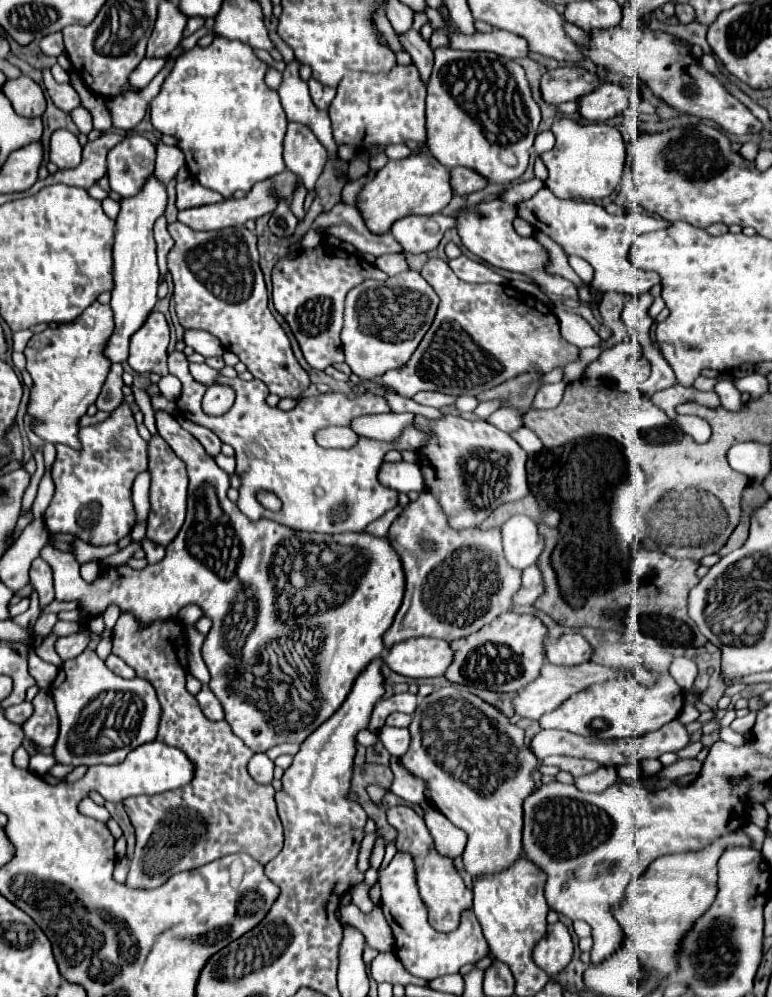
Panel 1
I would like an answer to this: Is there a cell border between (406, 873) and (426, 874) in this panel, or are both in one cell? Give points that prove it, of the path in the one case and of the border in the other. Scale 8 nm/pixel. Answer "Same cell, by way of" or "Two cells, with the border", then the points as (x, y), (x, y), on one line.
Two cells, with the border (398, 851), (408, 852), (413, 857), (416, 864), (416, 879), (420, 897), (426, 904), (429, 924), (434, 928)

